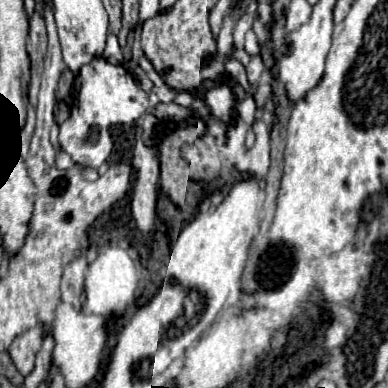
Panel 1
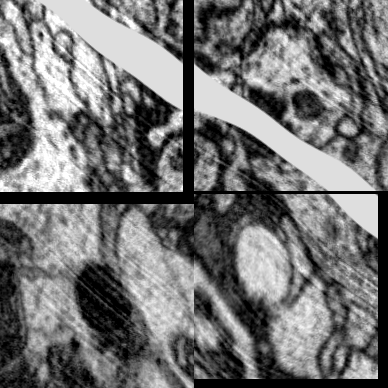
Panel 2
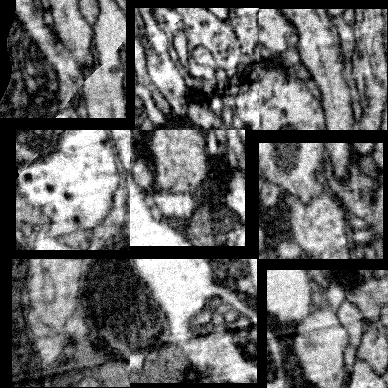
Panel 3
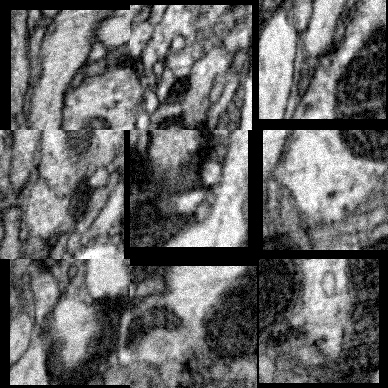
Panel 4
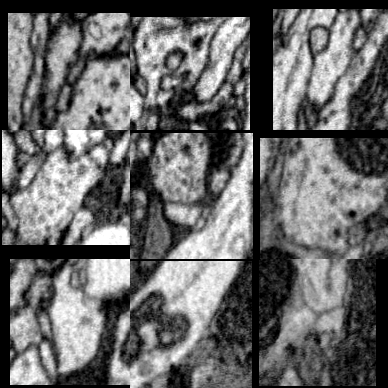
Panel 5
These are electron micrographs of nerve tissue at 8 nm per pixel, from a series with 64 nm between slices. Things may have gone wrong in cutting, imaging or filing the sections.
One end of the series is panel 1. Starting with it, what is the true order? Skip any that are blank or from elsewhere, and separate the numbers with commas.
1, 2, 5, 3, 4

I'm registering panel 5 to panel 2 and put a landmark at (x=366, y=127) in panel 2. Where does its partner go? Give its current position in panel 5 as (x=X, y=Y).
(x=37, y=131)

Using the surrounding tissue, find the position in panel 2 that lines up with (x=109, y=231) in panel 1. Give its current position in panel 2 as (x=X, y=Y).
(x=260, y=210)

